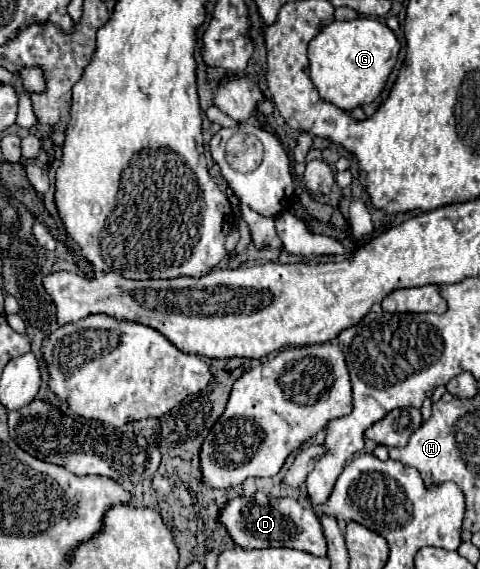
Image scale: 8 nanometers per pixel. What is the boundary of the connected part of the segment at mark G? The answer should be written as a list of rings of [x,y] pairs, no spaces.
[[[357,17],[351,21],[333,19],[329,25],[323,25],[309,43],[309,77],[327,103],[351,111],[379,97],[399,49],[395,33],[373,17]]]

